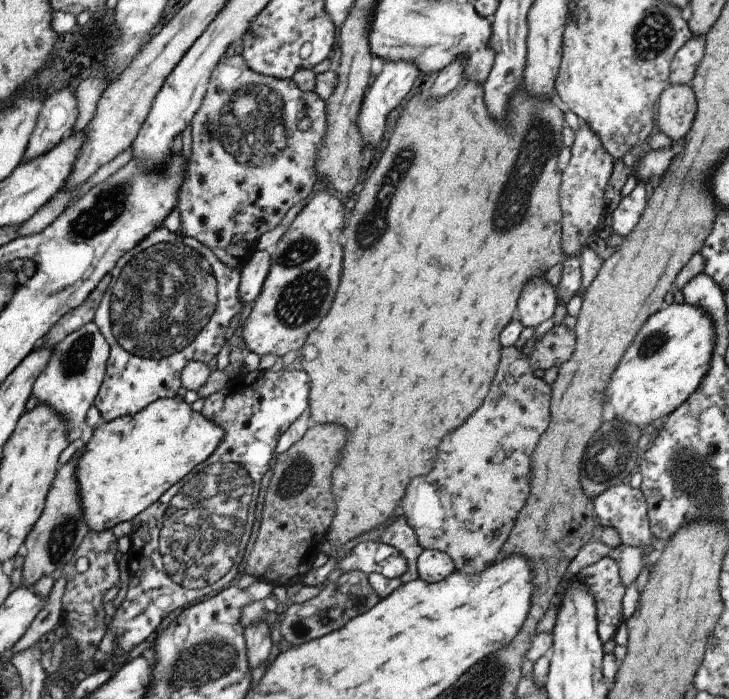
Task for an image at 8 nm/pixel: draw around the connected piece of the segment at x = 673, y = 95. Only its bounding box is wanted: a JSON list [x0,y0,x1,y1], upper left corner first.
[656,85,696,142]

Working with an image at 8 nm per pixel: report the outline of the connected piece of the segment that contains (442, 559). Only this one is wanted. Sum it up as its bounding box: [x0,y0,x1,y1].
[415,549,454,583]

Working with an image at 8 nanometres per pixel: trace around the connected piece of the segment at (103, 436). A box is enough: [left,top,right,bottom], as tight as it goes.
[74,395,224,533]

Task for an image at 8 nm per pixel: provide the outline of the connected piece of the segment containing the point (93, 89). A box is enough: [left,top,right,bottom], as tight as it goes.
[70,74,107,133]

